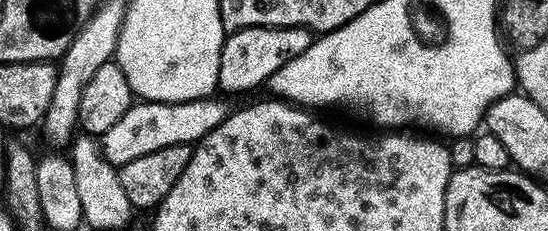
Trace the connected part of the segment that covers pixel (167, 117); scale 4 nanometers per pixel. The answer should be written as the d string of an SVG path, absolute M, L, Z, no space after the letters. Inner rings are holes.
M219 97L199 98L189 102L146 102L133 101L132 106L113 124L110 132L99 135L100 151L110 164L117 168L130 164L130 160L138 160L138 156L147 156L150 152L158 152L158 148L170 148L174 144L187 146L203 140L230 113L230 106L219 102Z

